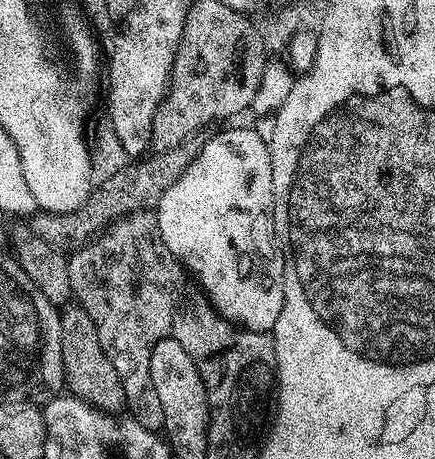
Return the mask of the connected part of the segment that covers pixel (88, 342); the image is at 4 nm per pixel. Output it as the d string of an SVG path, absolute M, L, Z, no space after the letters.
M75 301L66 302L61 306L59 313L61 315L61 358L64 360L67 390L82 401L96 406L97 409L119 414L125 408L121 379L104 353L92 317Z

